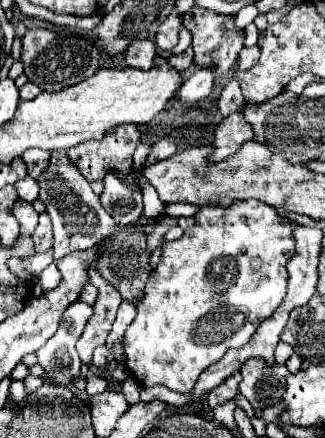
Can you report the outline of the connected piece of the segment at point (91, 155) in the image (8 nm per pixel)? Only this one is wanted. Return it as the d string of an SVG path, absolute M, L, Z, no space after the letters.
M126 125L118 127L118 131L110 131L102 141L90 141L90 143L80 143L78 147L72 147L66 151L68 159L78 167L78 171L92 183L92 181L104 181L108 171L116 173L128 173L132 169L132 155L140 143L140 135L136 125Z

